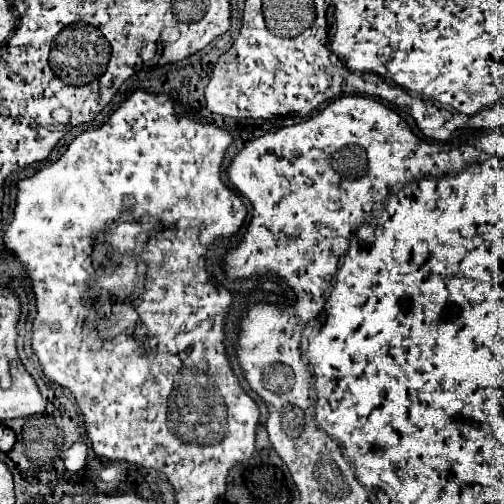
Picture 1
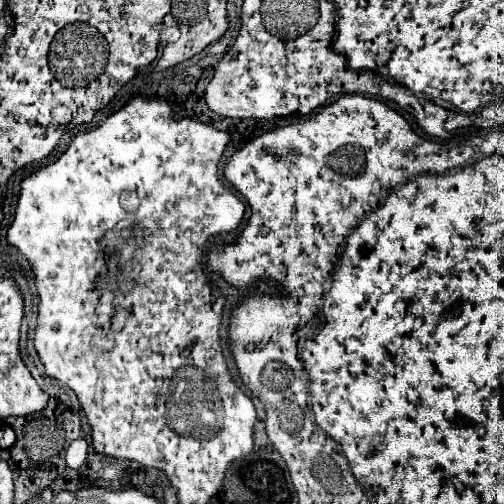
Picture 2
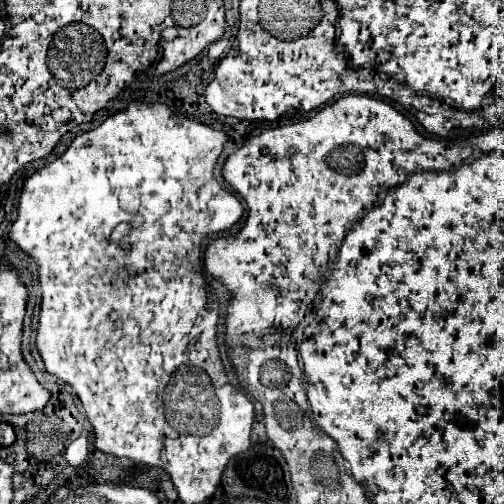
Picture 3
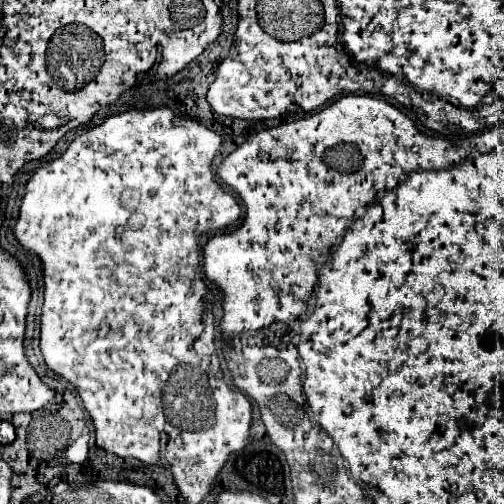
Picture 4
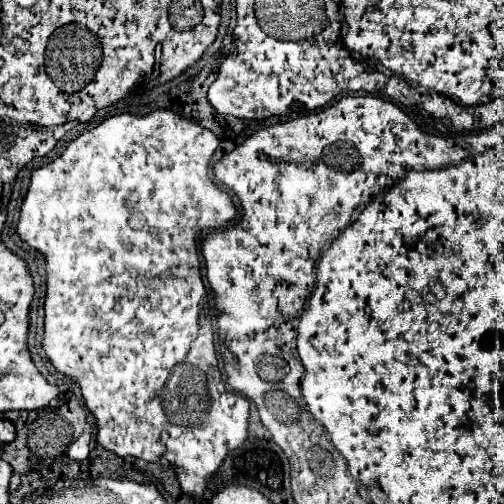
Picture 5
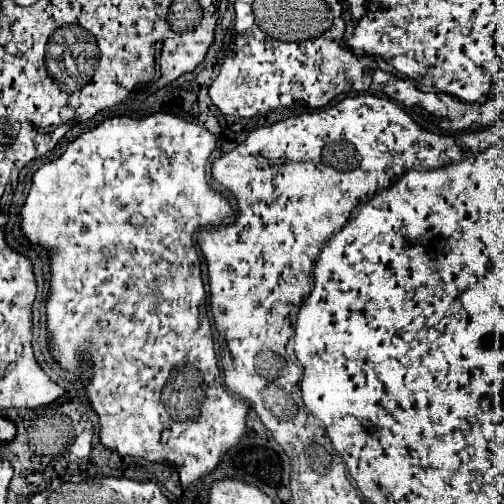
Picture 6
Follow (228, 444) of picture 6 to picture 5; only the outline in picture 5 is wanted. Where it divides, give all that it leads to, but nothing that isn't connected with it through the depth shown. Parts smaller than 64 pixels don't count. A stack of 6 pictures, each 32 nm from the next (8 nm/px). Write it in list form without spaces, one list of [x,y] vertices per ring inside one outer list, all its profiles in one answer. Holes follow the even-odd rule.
[[[156,110],[148,116],[134,116],[134,114],[120,114],[104,120],[94,130],[84,132],[78,136],[66,150],[64,156],[56,158],[54,162],[38,168],[32,174],[28,196],[20,210],[18,234],[20,238],[42,252],[48,264],[48,292],[44,304],[44,352],[48,354],[50,362],[56,370],[66,376],[72,376],[80,388],[86,406],[96,416],[98,422],[98,444],[118,456],[134,456],[146,462],[168,462],[180,482],[182,492],[192,496],[202,496],[206,482],[212,474],[220,468],[226,454],[234,448],[240,448],[248,436],[248,416],[250,404],[244,396],[228,392],[226,384],[222,382],[218,360],[214,356],[212,344],[212,324],[210,324],[210,305],[204,303],[208,291],[200,274],[201,258],[196,240],[202,230],[224,226],[228,220],[236,216],[236,208],[230,196],[223,190],[218,190],[212,180],[208,178],[208,162],[218,148],[220,140],[210,130],[202,128],[196,122],[184,120],[170,110]]]

